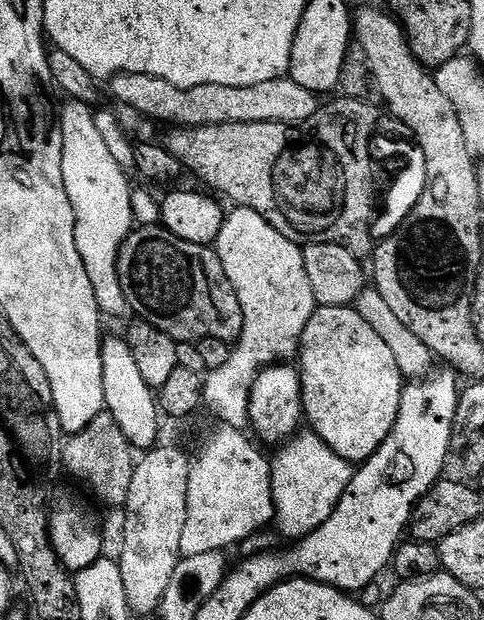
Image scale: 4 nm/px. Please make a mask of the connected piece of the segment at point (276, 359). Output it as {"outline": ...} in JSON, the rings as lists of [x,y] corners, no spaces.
{"outline":[[[248,207],[228,210],[213,247],[237,293],[237,301],[241,301],[243,328],[229,361],[221,369],[203,375],[203,401],[220,424],[246,432],[251,422],[249,397],[255,378],[266,367],[294,360],[300,354],[305,325],[309,325],[317,304],[309,273],[305,273],[303,247],[277,233],[261,213]]]}

